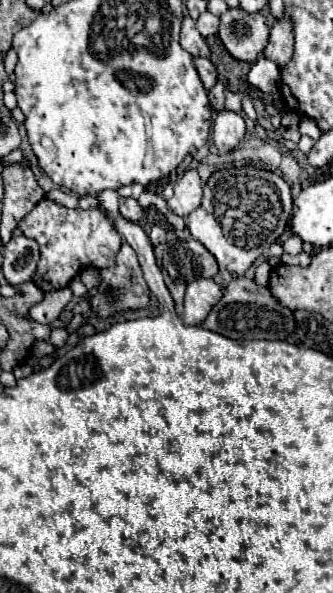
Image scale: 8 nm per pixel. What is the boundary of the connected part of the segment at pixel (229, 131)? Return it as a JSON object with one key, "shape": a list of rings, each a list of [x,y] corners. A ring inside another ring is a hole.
{"shape":[[[219,111],[213,121],[213,141],[219,153],[233,151],[245,137],[245,121],[233,111]]]}

